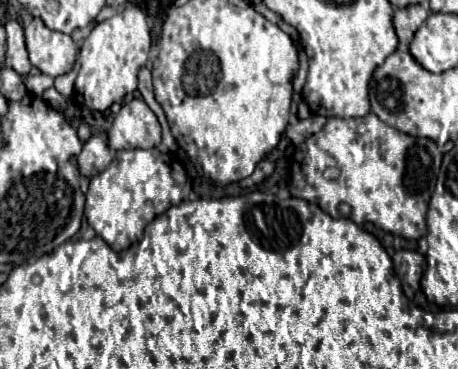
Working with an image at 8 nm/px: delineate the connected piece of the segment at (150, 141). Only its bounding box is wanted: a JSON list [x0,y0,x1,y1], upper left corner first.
[106,99,160,149]

